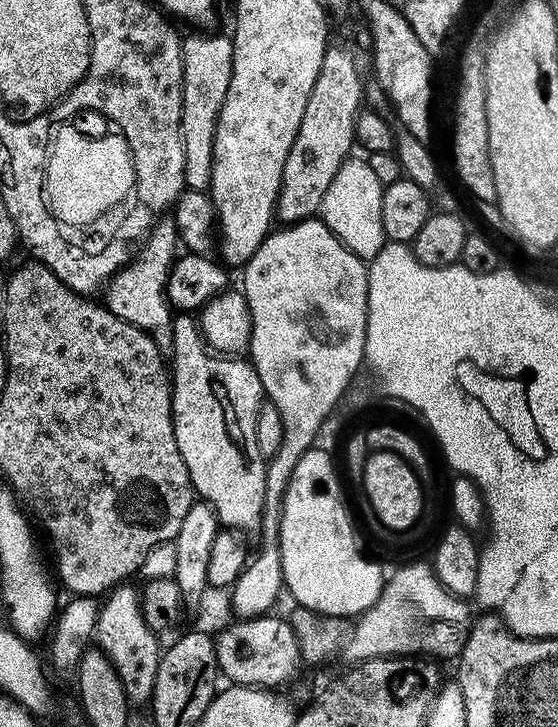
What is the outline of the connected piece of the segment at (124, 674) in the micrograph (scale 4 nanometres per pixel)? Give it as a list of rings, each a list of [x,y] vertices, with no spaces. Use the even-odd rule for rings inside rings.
[[[117,586],[103,597],[96,613],[94,640],[99,650],[107,656],[112,664],[128,700],[133,705],[147,705],[152,699],[152,691],[156,685],[162,644],[156,641],[159,640],[157,633],[152,632],[144,624],[141,597],[138,595],[137,589],[128,587],[132,586]]]

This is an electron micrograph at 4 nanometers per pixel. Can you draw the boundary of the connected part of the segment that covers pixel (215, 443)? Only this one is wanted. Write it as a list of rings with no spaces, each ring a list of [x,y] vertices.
[[[176,314],[172,317],[170,383],[174,438],[178,442],[182,462],[186,462],[195,495],[211,506],[217,521],[225,529],[240,534],[255,533],[260,526],[262,502],[266,494],[266,457],[258,450],[258,442],[254,439],[254,422],[258,422],[258,410],[265,395],[255,368],[247,359],[213,354],[200,334],[197,317]]]

